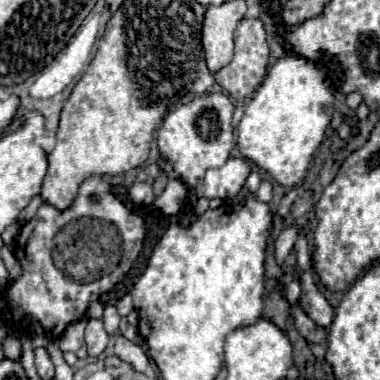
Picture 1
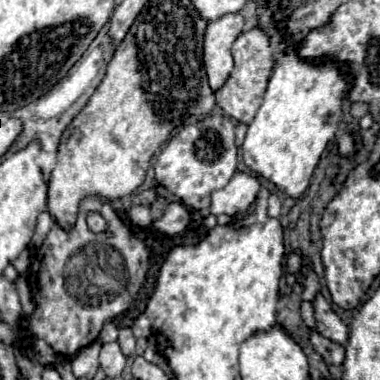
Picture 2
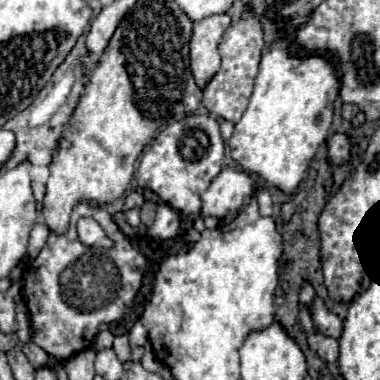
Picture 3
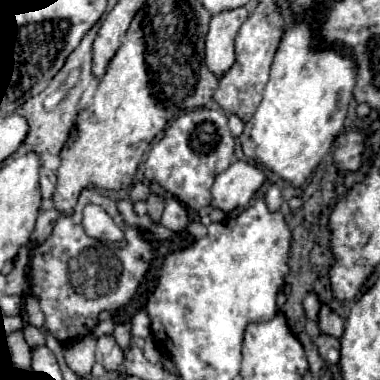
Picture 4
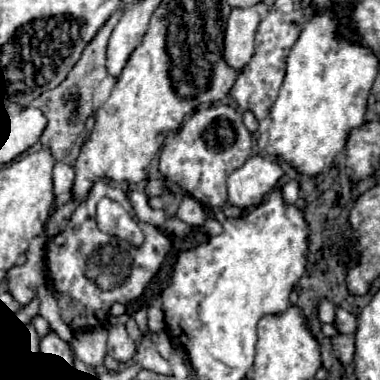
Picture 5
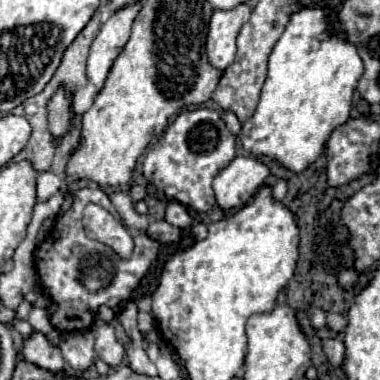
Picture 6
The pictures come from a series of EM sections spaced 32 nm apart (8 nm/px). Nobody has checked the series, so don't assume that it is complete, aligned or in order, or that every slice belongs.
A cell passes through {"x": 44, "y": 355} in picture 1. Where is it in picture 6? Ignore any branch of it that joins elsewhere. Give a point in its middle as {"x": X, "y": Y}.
{"x": 38, "y": 348}

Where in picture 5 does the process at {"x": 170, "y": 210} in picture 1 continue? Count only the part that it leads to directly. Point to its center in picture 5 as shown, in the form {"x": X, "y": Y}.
{"x": 190, "y": 212}

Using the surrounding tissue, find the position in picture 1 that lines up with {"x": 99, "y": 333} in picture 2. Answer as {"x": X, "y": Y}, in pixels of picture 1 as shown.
{"x": 86, "y": 308}

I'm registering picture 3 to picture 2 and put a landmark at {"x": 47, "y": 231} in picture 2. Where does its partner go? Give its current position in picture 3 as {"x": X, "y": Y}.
{"x": 40, "y": 245}

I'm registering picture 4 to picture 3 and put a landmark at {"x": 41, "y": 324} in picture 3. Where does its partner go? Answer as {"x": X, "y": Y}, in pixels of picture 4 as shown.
{"x": 43, "y": 311}

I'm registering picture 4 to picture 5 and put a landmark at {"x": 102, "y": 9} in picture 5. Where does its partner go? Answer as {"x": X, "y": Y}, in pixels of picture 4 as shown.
{"x": 83, "y": 15}

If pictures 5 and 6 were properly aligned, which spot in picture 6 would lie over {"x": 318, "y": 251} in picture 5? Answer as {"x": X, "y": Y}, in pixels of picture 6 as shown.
{"x": 304, "y": 252}

